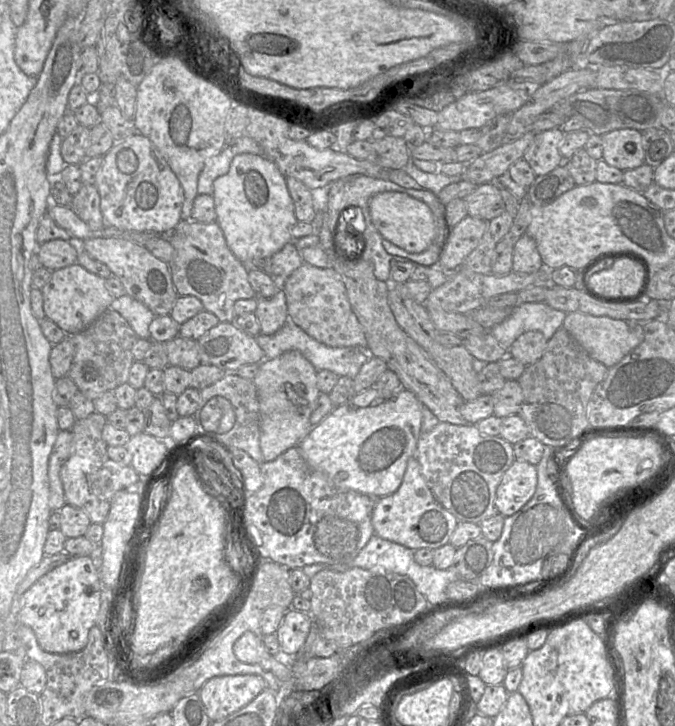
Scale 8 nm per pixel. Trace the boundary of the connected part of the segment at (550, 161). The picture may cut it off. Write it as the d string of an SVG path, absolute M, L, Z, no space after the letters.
M556 127L537 133L524 152L523 158L537 176L545 175L560 165L560 145L565 133Z

